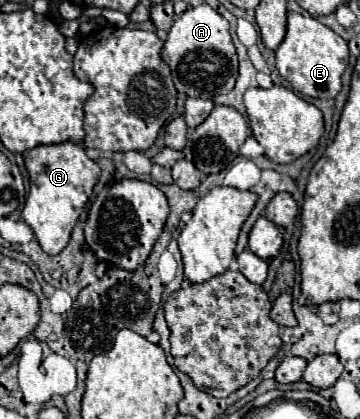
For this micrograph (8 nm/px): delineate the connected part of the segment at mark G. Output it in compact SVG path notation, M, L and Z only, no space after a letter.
M73 141L39 145L25 153L25 167L29 173L29 195L21 211L23 221L31 225L41 249L49 255L61 253L71 237L71 229L77 223L81 209L89 201L93 187L101 175L95 161L85 155L85 147Z

